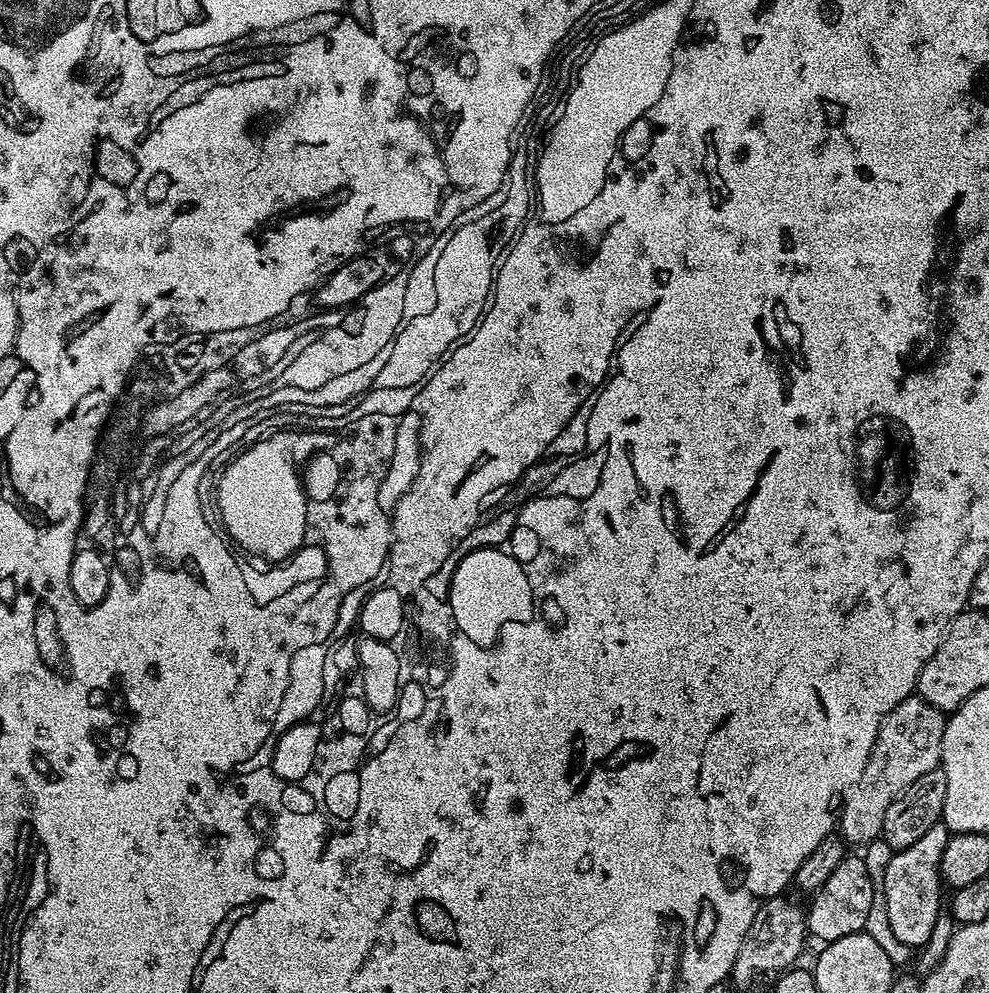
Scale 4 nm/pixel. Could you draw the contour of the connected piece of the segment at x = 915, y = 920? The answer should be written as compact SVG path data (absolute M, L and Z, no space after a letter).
M945 824L930 826L918 842L905 848L897 848L892 853L890 864L886 867L884 892L886 898L886 913L890 927L899 941L904 942L913 950L923 948L930 934L940 923L940 863L942 850L946 850L949 830Z

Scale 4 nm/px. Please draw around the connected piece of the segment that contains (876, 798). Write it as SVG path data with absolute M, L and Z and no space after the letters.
M913 694L907 696L888 717L880 723L878 738L862 778L848 791L844 798L844 807L840 810L838 832L849 845L865 846L882 836L886 810L901 794L922 774L941 767L942 734L944 733L945 713L939 712L930 702Z

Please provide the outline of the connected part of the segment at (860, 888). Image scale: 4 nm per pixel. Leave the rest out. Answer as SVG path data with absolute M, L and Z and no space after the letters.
M845 855L844 860L838 862L834 874L830 874L830 878L826 878L819 892L811 897L812 905L807 905L808 936L817 936L820 942L831 942L838 938L846 938L846 934L863 932L870 906L874 903L875 890L863 855Z

